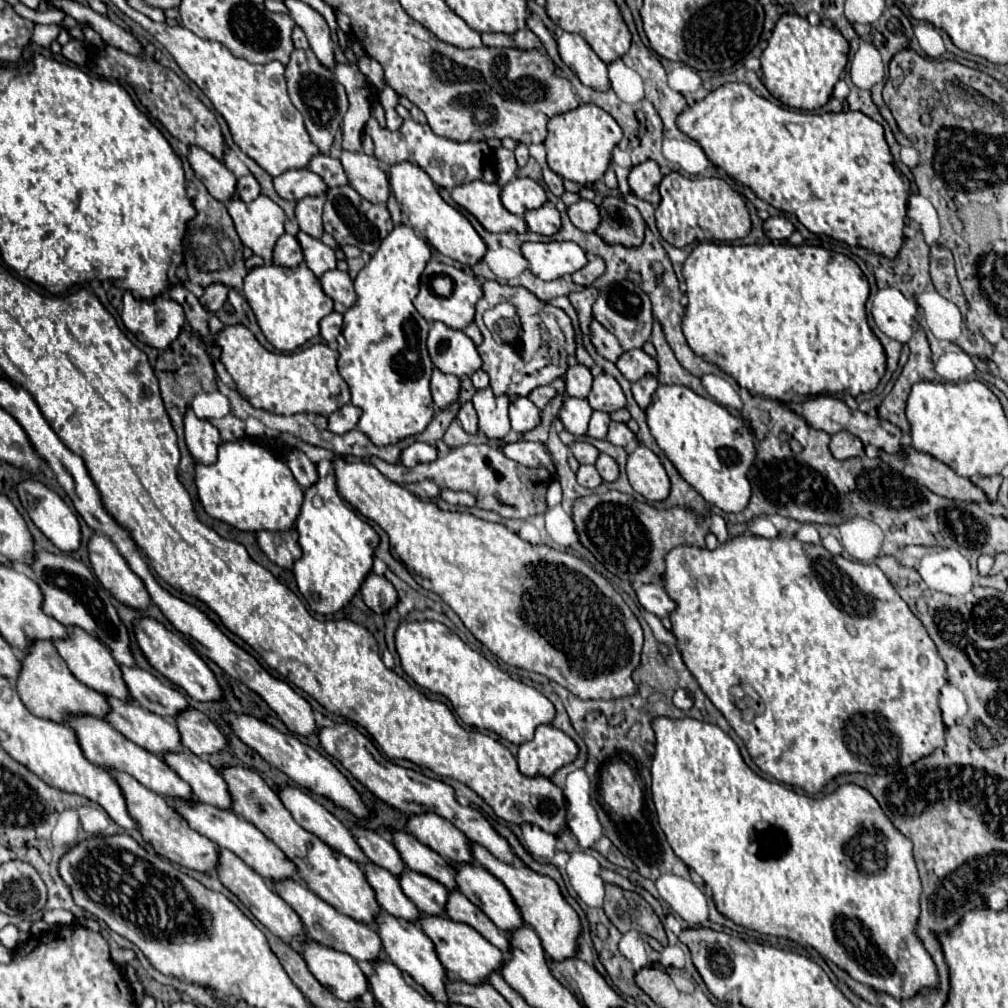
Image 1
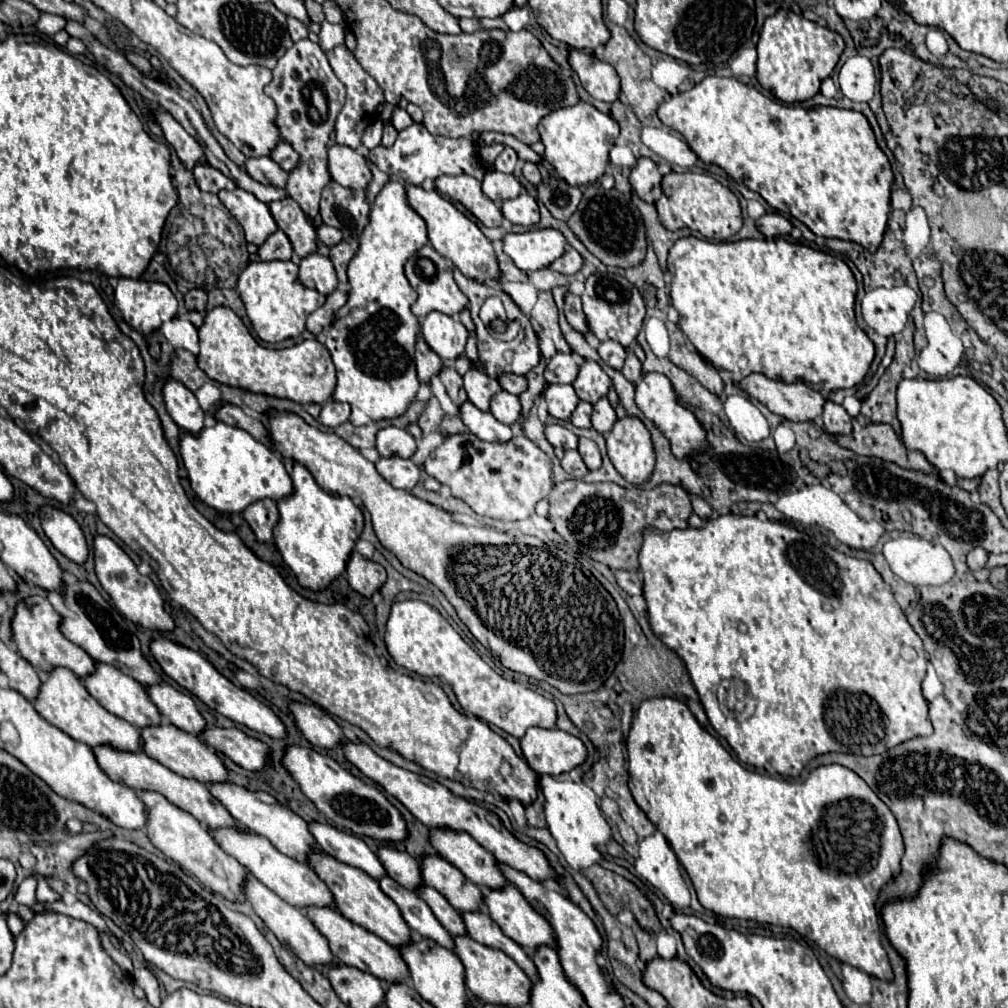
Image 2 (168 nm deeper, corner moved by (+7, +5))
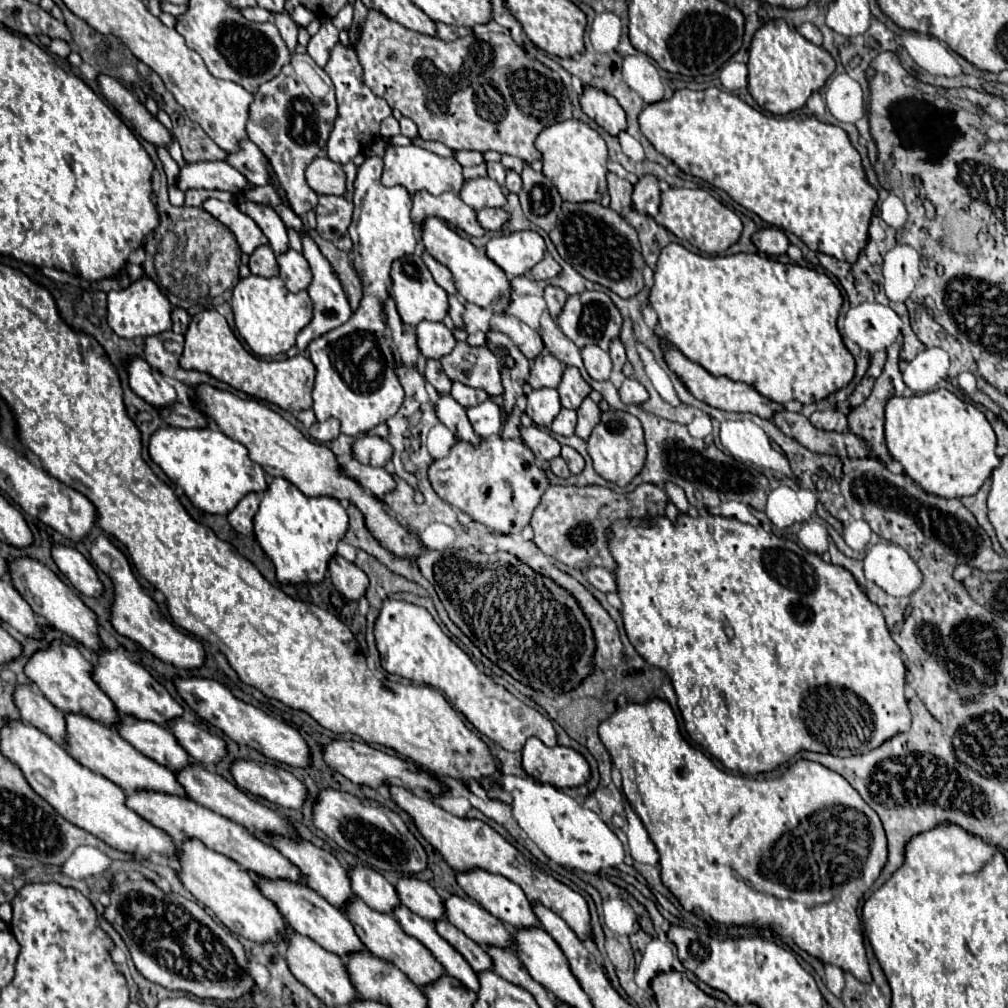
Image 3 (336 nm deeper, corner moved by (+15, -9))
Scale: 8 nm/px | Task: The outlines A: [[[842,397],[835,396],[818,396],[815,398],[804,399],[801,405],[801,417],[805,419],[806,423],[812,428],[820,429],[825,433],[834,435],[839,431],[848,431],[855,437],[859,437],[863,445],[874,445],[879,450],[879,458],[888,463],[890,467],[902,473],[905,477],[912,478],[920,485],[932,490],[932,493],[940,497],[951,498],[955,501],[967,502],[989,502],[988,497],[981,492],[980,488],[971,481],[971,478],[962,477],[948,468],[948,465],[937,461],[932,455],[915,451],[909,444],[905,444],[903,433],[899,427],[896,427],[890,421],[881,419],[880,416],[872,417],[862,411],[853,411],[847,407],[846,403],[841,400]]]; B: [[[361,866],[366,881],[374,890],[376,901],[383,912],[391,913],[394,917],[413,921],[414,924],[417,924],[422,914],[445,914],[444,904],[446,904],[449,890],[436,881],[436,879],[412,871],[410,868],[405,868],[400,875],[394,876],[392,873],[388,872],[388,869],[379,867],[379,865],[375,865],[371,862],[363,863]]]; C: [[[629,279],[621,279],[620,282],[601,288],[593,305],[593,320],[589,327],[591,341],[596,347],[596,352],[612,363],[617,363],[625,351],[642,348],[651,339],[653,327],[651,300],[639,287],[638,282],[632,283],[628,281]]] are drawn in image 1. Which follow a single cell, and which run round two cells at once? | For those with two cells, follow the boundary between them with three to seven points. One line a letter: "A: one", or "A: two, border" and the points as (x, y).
A: two, border (905, 444), (903, 446), (903, 453), (888, 453), (881, 449), (879, 450)
B: two, border (397, 876), (401, 891), (423, 913)
C: two, border (593, 320), (597, 320), (610, 332), (625, 350)

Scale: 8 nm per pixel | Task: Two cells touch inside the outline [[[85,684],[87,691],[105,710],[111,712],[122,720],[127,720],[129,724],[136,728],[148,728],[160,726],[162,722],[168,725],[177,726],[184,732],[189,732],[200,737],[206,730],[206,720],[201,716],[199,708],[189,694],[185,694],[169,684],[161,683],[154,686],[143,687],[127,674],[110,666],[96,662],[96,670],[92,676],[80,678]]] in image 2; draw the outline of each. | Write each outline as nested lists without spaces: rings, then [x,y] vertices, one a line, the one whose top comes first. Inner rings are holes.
[[[96,662],[96,670],[92,676],[87,678],[80,678],[81,682],[85,684],[87,691],[105,710],[111,712],[122,720],[127,720],[129,724],[136,728],[148,728],[151,726],[160,726],[162,724],[161,712],[151,699],[149,699],[149,693],[146,692],[146,687],[136,682],[127,674],[110,666],[109,664],[100,664]]]
[[[165,683],[147,686],[146,692],[161,712],[164,723],[198,737],[206,730],[206,720],[189,694]]]

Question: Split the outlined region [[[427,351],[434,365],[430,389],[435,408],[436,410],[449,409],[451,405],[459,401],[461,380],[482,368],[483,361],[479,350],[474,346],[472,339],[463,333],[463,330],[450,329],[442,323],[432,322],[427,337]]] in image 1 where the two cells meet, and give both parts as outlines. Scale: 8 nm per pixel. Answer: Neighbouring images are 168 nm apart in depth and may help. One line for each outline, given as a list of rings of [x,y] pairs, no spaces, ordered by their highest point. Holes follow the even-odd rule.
[[[439,322],[429,326],[427,351],[434,368],[461,379],[473,375],[483,365],[478,348],[463,330],[450,329]]]
[[[434,368],[430,380],[432,400],[436,410],[449,409],[460,397],[461,378],[456,375],[441,373]]]

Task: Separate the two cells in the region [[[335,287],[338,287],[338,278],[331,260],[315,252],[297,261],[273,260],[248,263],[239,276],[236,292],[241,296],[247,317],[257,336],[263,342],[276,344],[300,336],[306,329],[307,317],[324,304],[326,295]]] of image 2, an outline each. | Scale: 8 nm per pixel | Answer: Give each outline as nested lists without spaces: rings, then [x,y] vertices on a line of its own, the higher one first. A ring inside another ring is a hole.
[[[315,252],[297,260],[298,279],[306,288],[328,295],[338,287],[338,278],[335,268],[329,257]]]
[[[295,260],[248,263],[239,276],[236,292],[241,296],[254,332],[263,342],[271,344],[300,336],[306,329],[307,317],[326,300],[326,295],[301,284]]]

